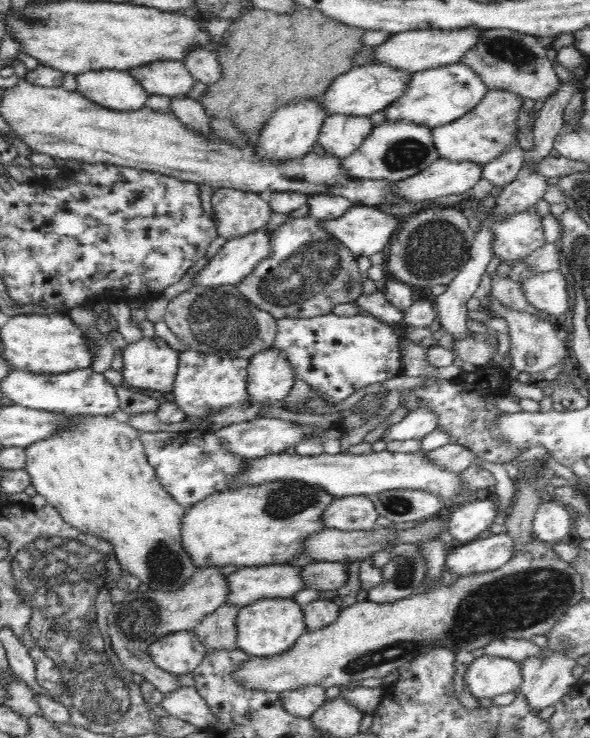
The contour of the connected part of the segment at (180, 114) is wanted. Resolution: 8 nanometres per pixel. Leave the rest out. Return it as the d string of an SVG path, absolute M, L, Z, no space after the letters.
M190 97L172 98L171 112L184 123L184 126L199 132L202 136L208 136L213 132L209 124L211 120L198 100L192 100Z

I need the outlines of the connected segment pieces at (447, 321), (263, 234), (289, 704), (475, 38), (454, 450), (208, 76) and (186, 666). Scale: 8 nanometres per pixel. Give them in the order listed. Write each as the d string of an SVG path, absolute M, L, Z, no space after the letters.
M486 220L481 224L475 225L476 238L474 238L474 244L472 248L471 258L464 265L464 268L452 279L452 282L447 285L447 289L437 298L436 310L438 314L438 320L446 332L452 335L455 342L462 340L466 336L466 322L468 322L468 315L466 309L466 302L469 298L472 298L472 294L478 285L480 284L480 278L484 276L486 272L486 266L490 264L490 260L495 256L492 251L491 240L493 234L491 233L491 224L493 220Z
M264 228L227 240L222 249L195 276L193 286L216 288L237 285L272 252L271 233Z
M307 686L281 693L284 710L292 716L306 718L326 702L325 690L321 686Z
M459 29L459 30L410 30L404 33L393 34L380 46L374 47L372 60L376 64L386 64L398 70L418 72L434 67L458 63L480 42L482 29Z
M454 442L436 448L436 450L421 451L421 454L422 457L426 457L432 463L446 469L447 472L454 473L466 470L472 465L474 459L478 458L476 452L472 452L469 448Z
M196 46L192 48L190 54L183 57L182 61L196 81L210 84L220 78L221 66L217 61L216 53L211 50Z
M180 631L153 642L148 652L158 668L180 675L196 670L208 649L200 642L196 633Z

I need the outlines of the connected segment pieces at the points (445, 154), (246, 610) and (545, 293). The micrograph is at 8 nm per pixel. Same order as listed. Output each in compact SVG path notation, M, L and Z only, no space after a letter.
M490 90L480 104L462 118L431 129L439 158L450 162L475 162L482 165L498 158L498 155L518 143L515 124L518 124L518 112L522 110L523 102L524 98L515 92Z
M293 598L261 599L243 606L235 618L237 648L252 657L269 657L286 652L301 635L307 632L303 611Z
M553 270L532 274L528 280L522 282L521 289L528 302L538 311L560 320L558 316L570 308L566 285L564 274Z

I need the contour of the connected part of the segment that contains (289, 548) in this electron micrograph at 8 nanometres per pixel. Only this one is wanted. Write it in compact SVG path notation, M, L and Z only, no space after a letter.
M301 481L266 482L212 494L187 508L182 546L200 569L285 564L300 556L304 539L324 530L322 514L335 498Z

